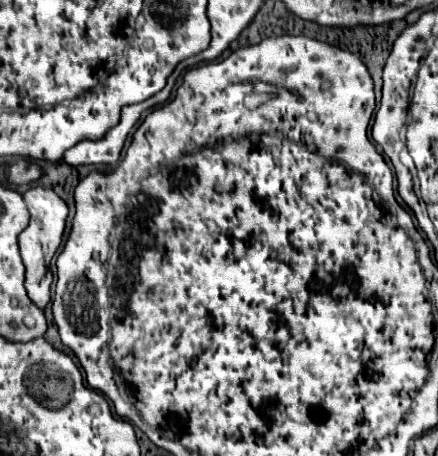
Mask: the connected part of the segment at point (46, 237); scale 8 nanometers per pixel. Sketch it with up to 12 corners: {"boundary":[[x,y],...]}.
{"boundary":[[50,188],[24,194],[30,224],[18,236],[30,300],[50,302],[50,260],[68,206]]}

